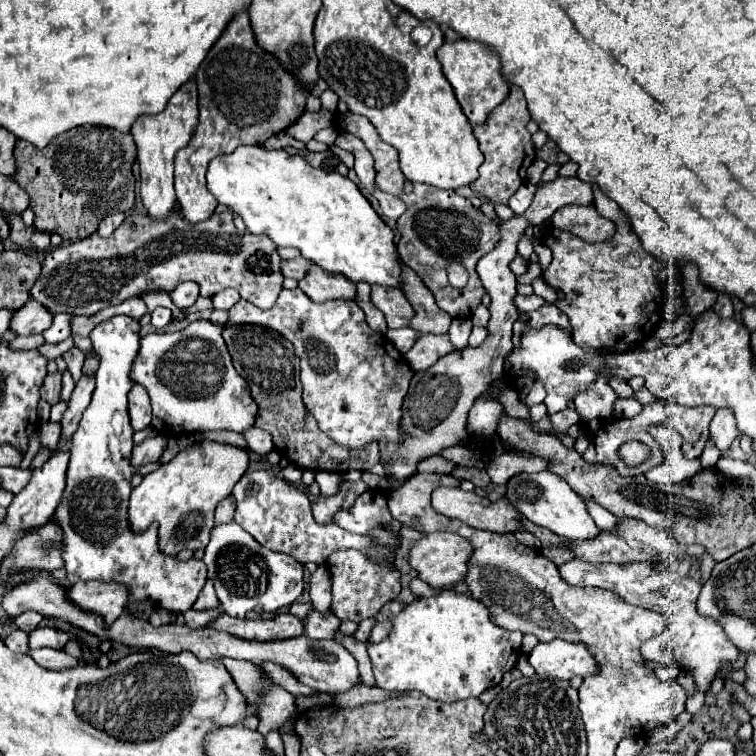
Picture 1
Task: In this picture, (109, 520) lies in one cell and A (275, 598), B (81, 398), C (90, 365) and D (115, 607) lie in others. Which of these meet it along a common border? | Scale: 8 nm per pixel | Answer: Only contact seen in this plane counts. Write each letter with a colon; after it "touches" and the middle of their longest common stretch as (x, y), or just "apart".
A: touches (206, 568)
B: touches (85, 408)
C: touches (99, 362)
D: touches (106, 581)

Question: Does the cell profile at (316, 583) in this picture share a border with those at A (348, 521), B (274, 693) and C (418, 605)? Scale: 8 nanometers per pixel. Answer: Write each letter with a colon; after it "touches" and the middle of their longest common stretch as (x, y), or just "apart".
A: apart
B: apart
C: apart

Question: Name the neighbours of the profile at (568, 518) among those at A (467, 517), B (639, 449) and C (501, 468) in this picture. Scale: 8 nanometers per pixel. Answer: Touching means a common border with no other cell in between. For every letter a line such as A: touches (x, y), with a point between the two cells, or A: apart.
A: touches (514, 506)
B: apart
C: touches (525, 472)

